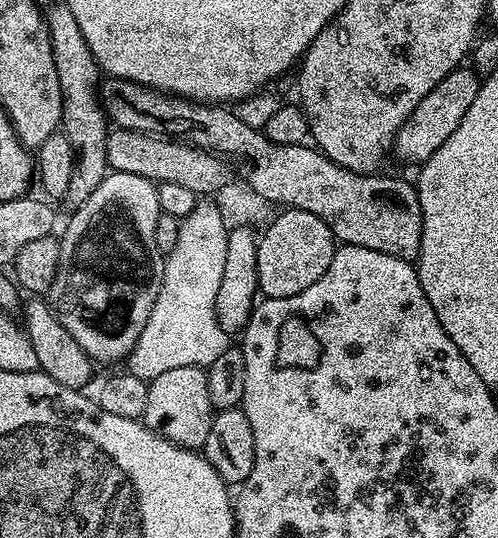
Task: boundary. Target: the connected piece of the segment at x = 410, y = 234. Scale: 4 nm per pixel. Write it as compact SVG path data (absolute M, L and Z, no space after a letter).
M104 79L101 84L101 103L108 121L116 128L137 130L150 136L162 136L192 144L195 148L213 152L228 161L240 160L243 163L241 176L249 187L274 206L282 206L284 209L296 208L305 210L309 214L317 214L321 222L329 226L331 235L340 245L365 246L365 250L381 250L381 254L393 254L393 258L402 260L414 261L418 257L423 215L419 193L412 181L410 184L409 181L398 180L395 176L347 172L328 156L306 143L297 145L273 143L260 129L245 126L245 122L241 122L241 118L230 107L197 104L193 100L184 100L182 96L173 96L158 92L155 88L146 88L143 84L132 80Z

